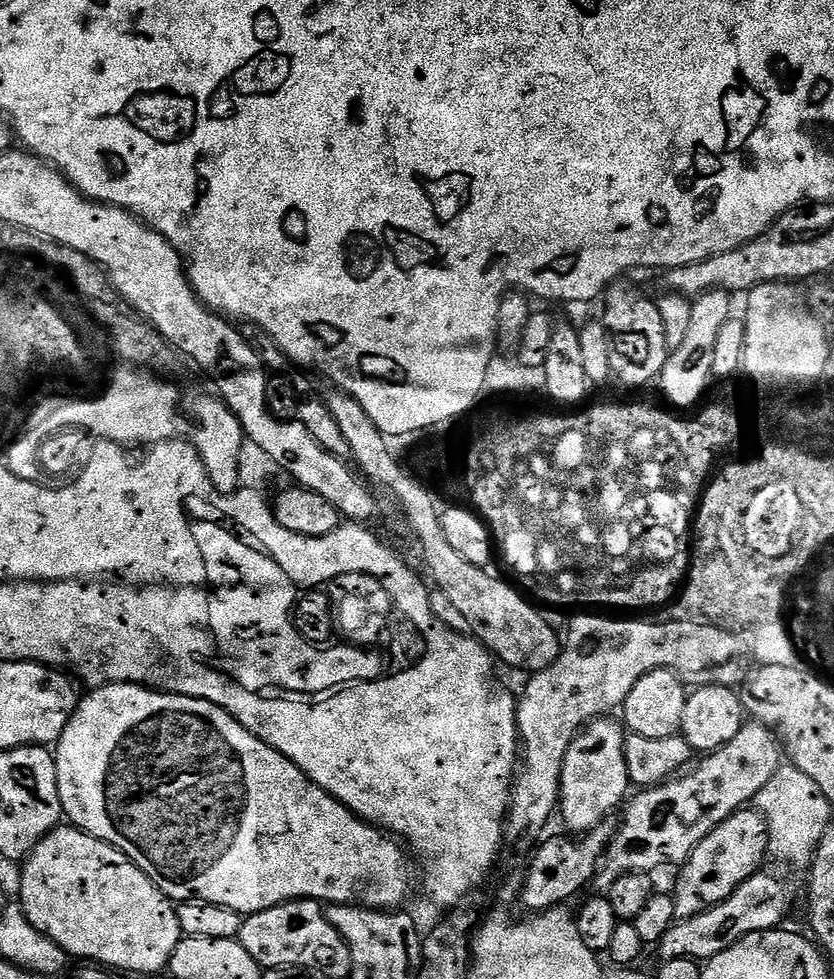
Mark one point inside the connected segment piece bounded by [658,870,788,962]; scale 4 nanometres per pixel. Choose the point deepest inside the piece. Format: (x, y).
(761, 903)

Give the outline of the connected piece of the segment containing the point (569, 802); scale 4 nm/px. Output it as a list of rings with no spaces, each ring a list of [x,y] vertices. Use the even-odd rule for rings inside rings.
[[[601,718],[592,721],[587,728],[579,732],[574,738],[570,750],[566,750],[566,758],[560,775],[558,816],[559,819],[560,816],[564,819],[564,824],[569,828],[569,830],[567,829],[569,833],[583,834],[594,830],[599,824],[605,823],[611,817],[608,815],[616,807],[619,809],[625,803],[626,797],[629,795],[628,788],[630,789],[628,771],[626,770],[626,754],[624,753],[625,739],[626,729],[623,723],[616,721],[615,724],[612,718]]]

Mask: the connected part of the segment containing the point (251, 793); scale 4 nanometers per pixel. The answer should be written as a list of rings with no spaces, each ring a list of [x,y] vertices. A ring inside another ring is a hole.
[[[104,684],[100,688],[92,688],[89,693],[89,696],[87,693],[81,699],[76,713],[54,745],[58,794],[63,815],[67,819],[69,816],[72,819],[69,821],[81,832],[89,832],[94,838],[129,856],[168,895],[169,900],[204,900],[207,904],[226,906],[241,914],[261,912],[275,904],[286,904],[289,900],[319,900],[328,906],[354,904],[377,910],[396,910],[403,905],[400,903],[407,898],[408,891],[412,888],[412,872],[404,865],[405,849],[401,841],[374,824],[365,824],[346,805],[307,779],[300,768],[294,766],[294,762],[247,732],[225,708],[219,708],[208,700],[161,692],[142,684]]]

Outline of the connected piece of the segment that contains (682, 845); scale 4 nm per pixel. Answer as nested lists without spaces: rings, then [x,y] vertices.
[[[748,722],[730,742],[726,742],[726,746],[716,752],[707,753],[701,760],[704,761],[700,765],[697,763],[691,770],[677,774],[662,784],[637,791],[637,796],[633,795],[627,801],[623,809],[624,821],[619,821],[615,836],[608,843],[608,849],[604,851],[603,858],[596,866],[594,884],[595,887],[600,887],[597,889],[607,890],[615,880],[631,872],[652,874],[655,873],[655,868],[664,868],[667,864],[684,865],[698,842],[706,838],[706,834],[713,832],[723,820],[730,818],[735,812],[751,805],[762,786],[766,786],[770,778],[774,778],[774,774],[782,766],[782,745],[772,729],[765,728],[763,724]]]

